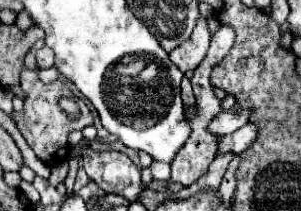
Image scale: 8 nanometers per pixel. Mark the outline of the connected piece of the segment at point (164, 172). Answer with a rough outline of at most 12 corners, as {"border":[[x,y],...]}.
{"border":[[153,162],[153,178],[169,182],[171,166],[167,162]]}

